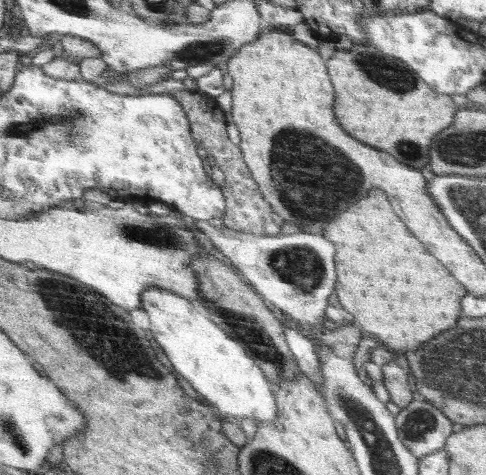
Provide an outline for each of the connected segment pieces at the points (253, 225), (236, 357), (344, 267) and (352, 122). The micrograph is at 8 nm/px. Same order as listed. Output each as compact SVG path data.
M175 90L173 95L184 105L186 112L189 113L189 119L192 121L193 134L198 144L210 153L219 168L224 172L225 185L222 187L227 198L227 213L223 222L226 227L235 231L251 232L256 236L276 236L289 229L289 225L278 213L273 211L269 201L262 197L261 190L258 189L257 181L253 179L247 164L244 164L241 148L234 146L228 134L228 118L226 112L220 108L220 104L211 99L207 93L201 93L195 90Z
M150 287L144 294L144 309L151 319L156 340L168 352L176 370L186 376L198 392L214 402L224 416L234 421L244 418L252 418L254 422L264 420L264 424L278 418L277 398L262 369L198 304L173 290Z
M378 188L366 196L366 200L358 200L350 212L342 212L330 228L326 228L324 236L334 244L338 244L338 300L340 304L353 314L354 320L365 334L382 340L383 346L392 352L403 353L426 344L440 332L456 327L462 312L461 300L468 292L464 290L454 276L416 240L410 230L402 224L386 198L386 194Z
M354 42L350 50L336 49L334 56L326 64L330 64L330 76L334 76L332 83L336 91L336 117L337 120L342 120L342 124L346 124L346 132L350 132L350 136L358 136L358 140L364 140L374 148L384 149L390 156L398 156L398 160L410 165L410 168L420 170L430 164L430 144L440 132L452 126L457 114L450 95L434 92L409 64L394 56L382 54L374 46L363 42Z

